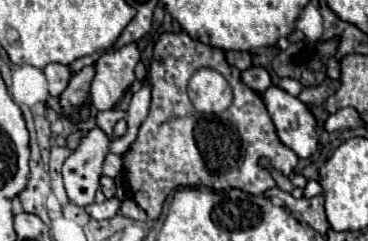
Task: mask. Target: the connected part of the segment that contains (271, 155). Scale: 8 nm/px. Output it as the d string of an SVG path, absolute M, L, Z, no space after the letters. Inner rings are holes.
M186 33L160 35L150 67L150 87L150 113L124 157L128 197L148 213L150 221L160 217L168 195L178 187L208 187L214 191L240 189L252 195L264 193L276 183L270 171L258 165L262 157L284 175L294 171L298 155L278 139L262 97L240 81L240 71L226 63L222 49L194 41ZM202 67L220 71L234 91L232 105L218 115L198 113L186 95L188 79Z

